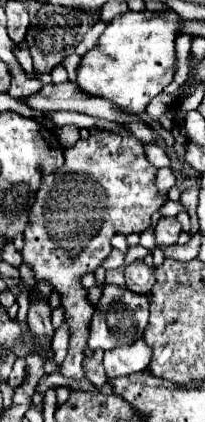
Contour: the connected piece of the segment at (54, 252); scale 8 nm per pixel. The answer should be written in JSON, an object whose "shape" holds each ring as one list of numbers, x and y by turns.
{"shape":[[101,131,91,135,87,141,77,141,71,149,65,149,65,165,57,169,53,175,47,175,37,191,37,199,29,213,29,225,25,227,25,247,21,251,23,263,31,267,35,281,51,283,53,291,61,295,61,307,65,309,65,323,69,325,69,349,67,357,59,367,59,373,69,379,83,379,83,359,85,347,89,339,89,323,93,319,95,305,89,303,87,289,79,283,83,275,101,267,101,263,111,253,111,237,113,235,129,235,143,233,151,225,151,215,167,201,167,197,159,197,153,179,157,167,153,167,143,153,141,143,135,137,123,137,109,131]]}

